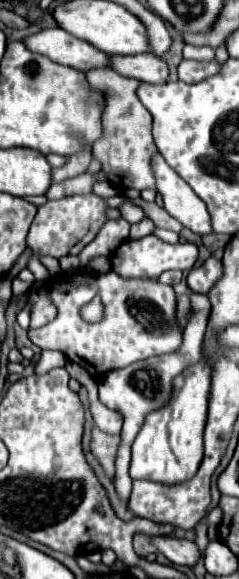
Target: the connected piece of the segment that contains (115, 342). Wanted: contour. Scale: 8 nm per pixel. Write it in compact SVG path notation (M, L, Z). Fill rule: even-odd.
M113 271L101 277L95 277L91 285L83 285L83 287L75 287L69 283L69 279L59 277L57 281L51 283L51 301L57 307L57 317L47 323L45 327L39 329L29 329L29 339L41 347L41 349L53 349L53 351L61 351L69 361L77 361L81 365L91 365L95 371L89 371L89 375L93 379L127 367L139 359L147 359L153 355L163 355L163 353L173 353L181 347L183 343L183 331L177 325L175 319L175 311L177 311L177 299L175 299L175 291L169 285L161 285L157 279L121 279L119 275L115 275ZM95 295L101 297L103 303L103 319L99 323L87 323L81 317L81 307L87 305Z

